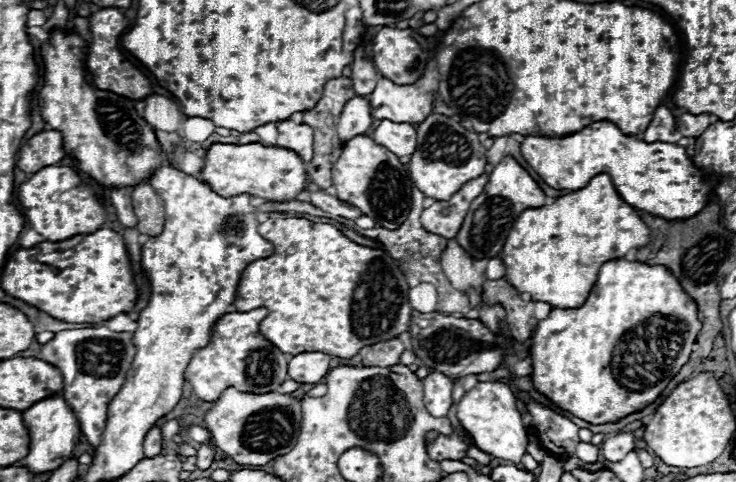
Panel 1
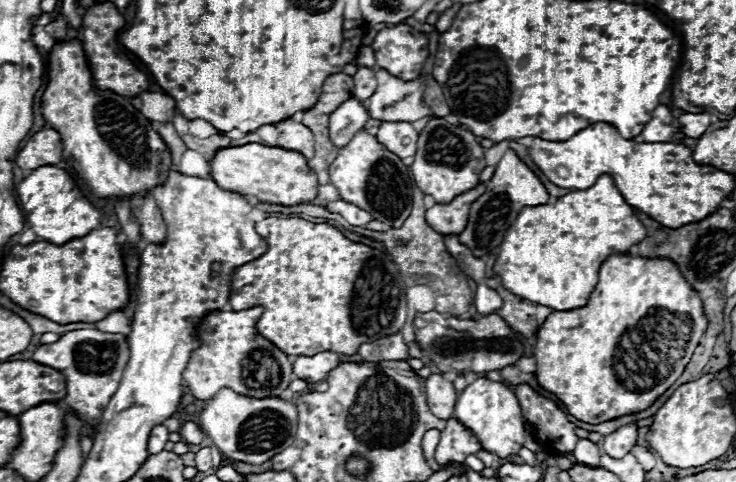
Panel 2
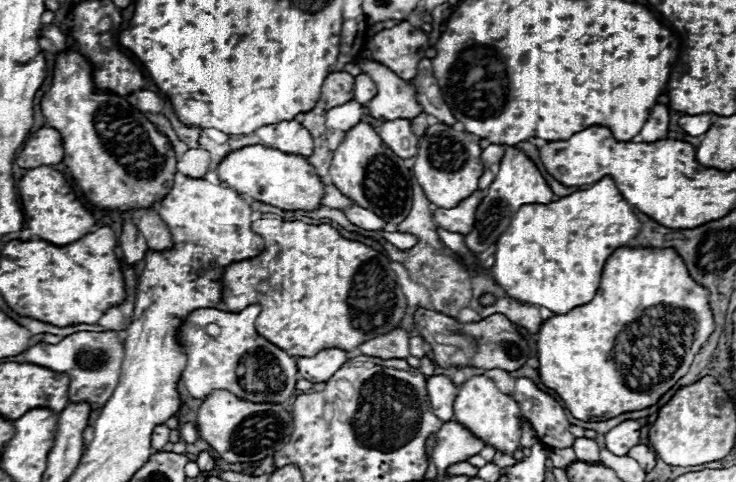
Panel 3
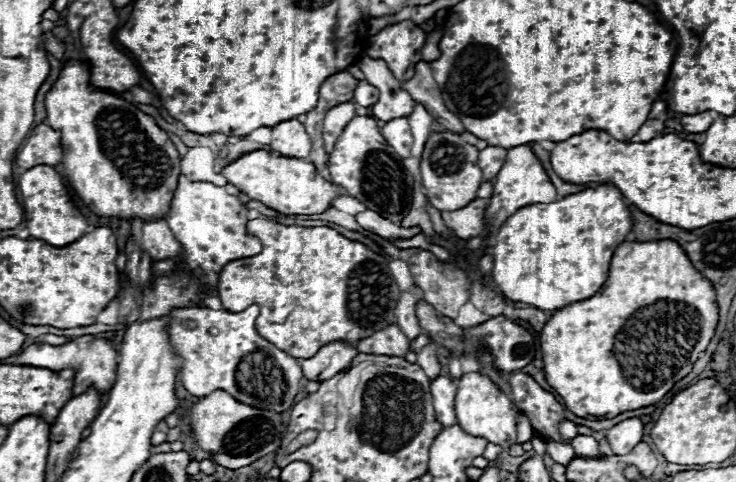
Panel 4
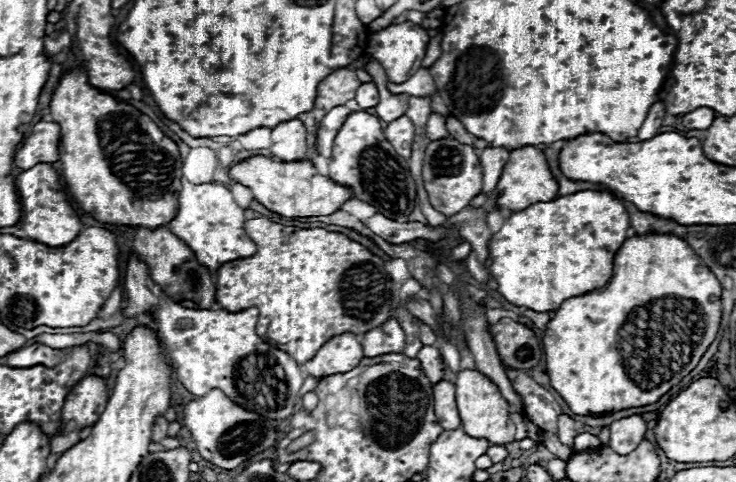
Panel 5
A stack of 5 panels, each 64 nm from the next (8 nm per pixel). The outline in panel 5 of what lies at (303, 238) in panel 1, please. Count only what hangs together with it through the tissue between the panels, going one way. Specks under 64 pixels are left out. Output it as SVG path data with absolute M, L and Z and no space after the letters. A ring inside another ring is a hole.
M252 218L244 224L246 234L258 246L250 258L224 262L214 276L216 300L228 312L240 312L246 308L258 308L256 334L270 346L290 354L300 366L316 356L316 352L334 336L342 332L362 334L378 328L392 318L392 300L398 292L398 284L384 270L384 260L372 254L362 244L350 240L344 234L328 232L322 228L296 228L282 226L268 218Z

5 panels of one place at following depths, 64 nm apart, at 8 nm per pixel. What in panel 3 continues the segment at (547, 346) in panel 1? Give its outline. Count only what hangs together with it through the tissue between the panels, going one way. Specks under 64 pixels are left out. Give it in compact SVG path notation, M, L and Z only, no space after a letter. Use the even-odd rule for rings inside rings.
M622 246L618 250L612 252L612 256L606 260L604 272L602 272L602 280L600 280L600 288L596 290L596 296L582 304L576 306L574 310L566 312L566 314L554 314L552 318L548 318L540 332L538 332L538 360L540 360L540 380L542 384L546 384L548 388L552 388L562 400L564 406L572 412L574 418L578 420L586 420L590 422L592 416L600 416L600 418L614 418L622 412L634 412L634 410L644 410L648 406L654 406L692 366L694 356L698 354L698 350L706 344L706 340L710 338L710 334L714 332L714 316L710 310L710 292L704 286L698 286L690 274L686 264L682 262L682 256L676 250L670 248L630 248L630 246Z

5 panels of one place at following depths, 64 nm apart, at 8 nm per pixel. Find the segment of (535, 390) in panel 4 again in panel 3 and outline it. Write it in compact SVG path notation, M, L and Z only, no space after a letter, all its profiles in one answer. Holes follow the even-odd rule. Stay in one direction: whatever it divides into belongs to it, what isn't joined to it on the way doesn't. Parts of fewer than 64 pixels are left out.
M518 378L514 398L520 402L522 416L532 424L538 440L550 448L570 448L574 436L568 432L570 422L562 406L546 392L542 392L530 378Z

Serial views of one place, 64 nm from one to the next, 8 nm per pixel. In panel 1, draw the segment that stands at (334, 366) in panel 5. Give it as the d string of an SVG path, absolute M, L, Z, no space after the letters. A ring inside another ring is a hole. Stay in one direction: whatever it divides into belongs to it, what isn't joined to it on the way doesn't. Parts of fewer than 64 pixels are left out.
M302 352L288 362L288 376L302 384L316 384L330 372L332 356L322 352Z

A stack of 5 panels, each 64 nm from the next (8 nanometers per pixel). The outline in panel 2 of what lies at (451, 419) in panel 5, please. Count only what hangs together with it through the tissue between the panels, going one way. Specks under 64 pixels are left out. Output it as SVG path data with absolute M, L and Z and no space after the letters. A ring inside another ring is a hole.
M430 374L424 380L424 392L428 408L436 418L442 420L452 418L452 410L456 404L456 390L450 380L446 380L442 374Z

